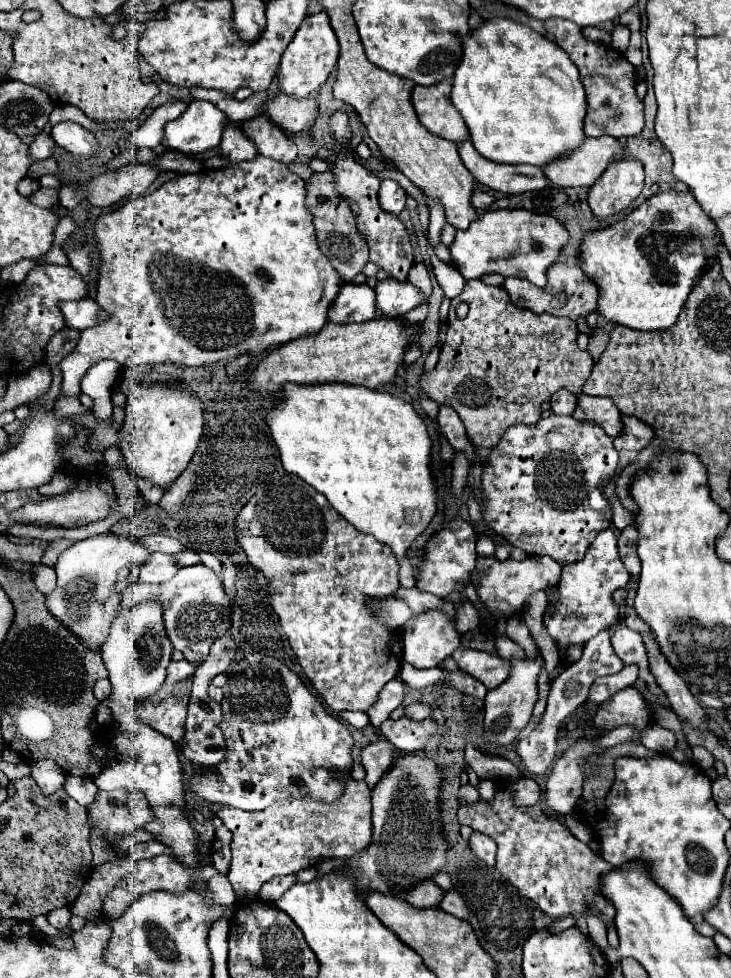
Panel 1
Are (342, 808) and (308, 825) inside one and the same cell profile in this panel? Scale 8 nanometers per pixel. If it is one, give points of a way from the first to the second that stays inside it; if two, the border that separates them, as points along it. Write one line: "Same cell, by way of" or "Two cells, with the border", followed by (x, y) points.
Same cell, by way of (325, 823), (313, 818)

